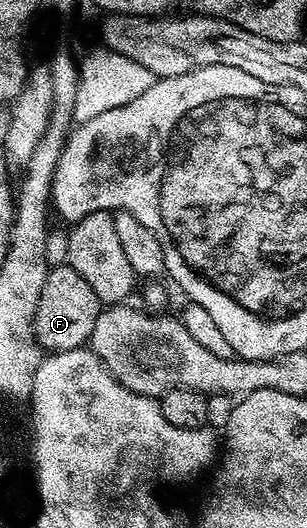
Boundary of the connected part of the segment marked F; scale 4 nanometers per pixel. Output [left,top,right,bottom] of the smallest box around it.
[34,263,102,353]

